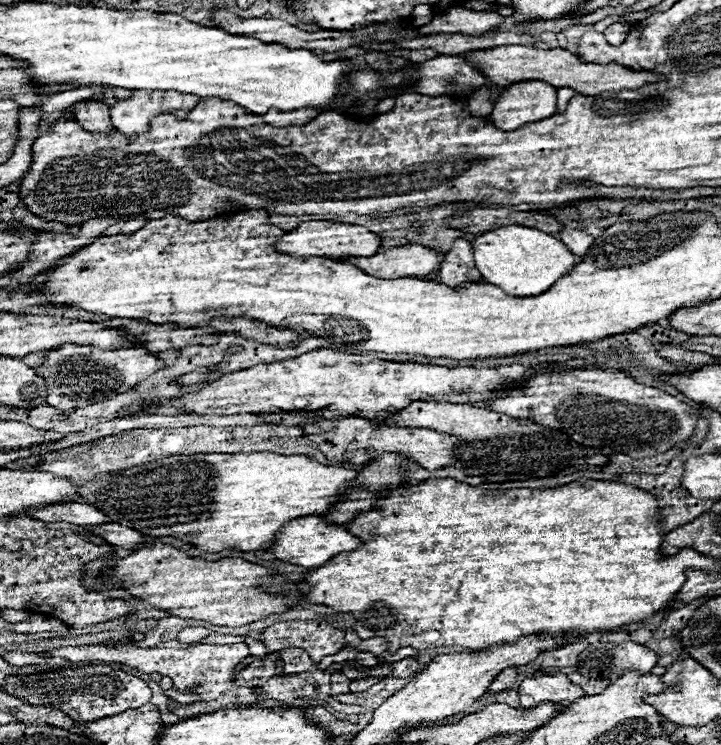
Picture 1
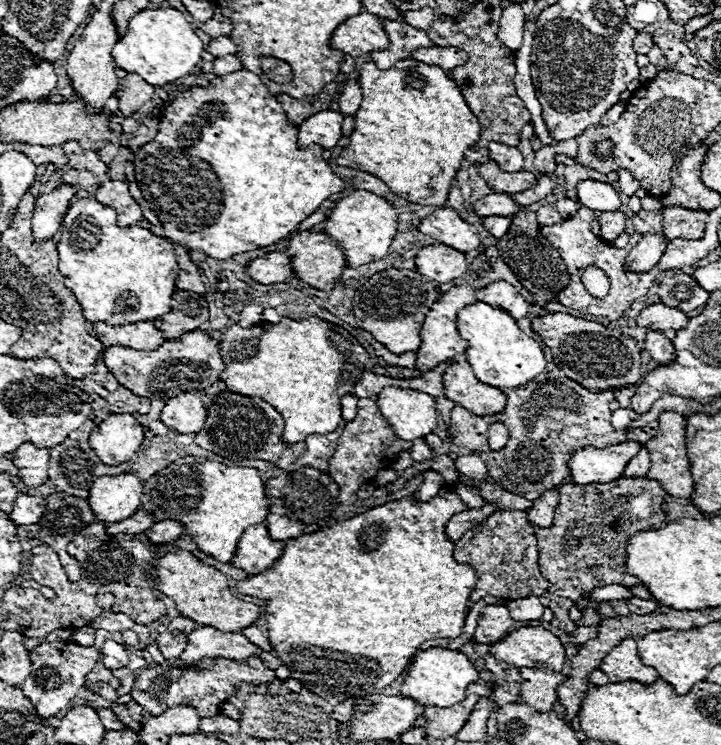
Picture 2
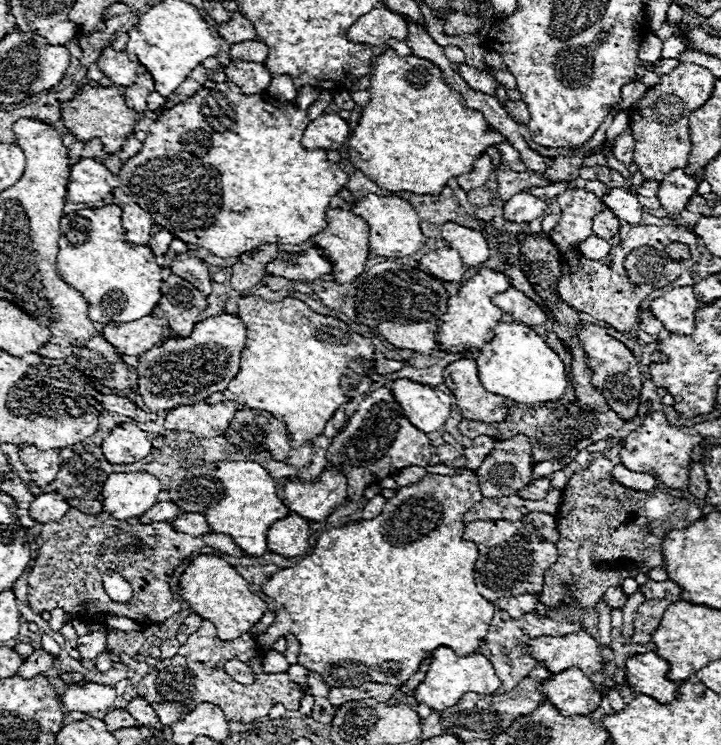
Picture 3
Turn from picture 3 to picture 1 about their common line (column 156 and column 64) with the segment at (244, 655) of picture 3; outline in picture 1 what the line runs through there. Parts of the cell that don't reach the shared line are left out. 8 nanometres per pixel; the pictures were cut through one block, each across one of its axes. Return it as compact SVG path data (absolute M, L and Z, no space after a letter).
M38 664L30 674L10 674L2 682L2 690L10 696L18 696L26 704L56 704L64 708L72 720L92 722L104 716L120 714L130 708L140 708L150 702L152 694L144 680L106 664Z

